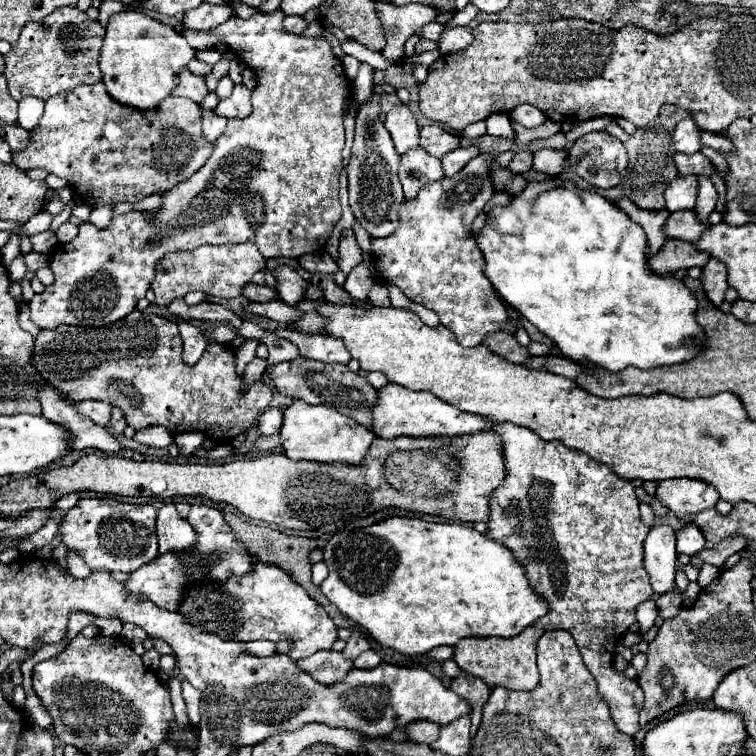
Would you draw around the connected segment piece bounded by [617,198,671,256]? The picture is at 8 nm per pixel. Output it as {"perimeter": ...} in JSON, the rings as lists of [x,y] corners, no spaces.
{"perimeter":[[[629,198],[617,200],[617,206],[633,222],[637,222],[645,230],[645,234],[647,234],[647,256],[655,256],[655,252],[659,252],[659,248],[667,242],[667,238],[663,236],[663,224],[671,212],[669,210],[655,210],[655,212],[643,210],[637,204],[633,204]]]}

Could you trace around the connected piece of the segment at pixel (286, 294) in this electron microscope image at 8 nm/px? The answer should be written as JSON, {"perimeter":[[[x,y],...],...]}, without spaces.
{"perimeter":[[[275,266],[275,280],[277,280],[277,294],[279,294],[279,298],[285,300],[291,306],[295,306],[303,298],[303,292],[309,286],[309,282],[305,282],[289,266]]]}

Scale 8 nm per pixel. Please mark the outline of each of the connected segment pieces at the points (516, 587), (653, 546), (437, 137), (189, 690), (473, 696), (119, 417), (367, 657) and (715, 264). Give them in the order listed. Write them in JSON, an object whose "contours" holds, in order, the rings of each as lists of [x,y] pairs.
{"contours":[[[[393,516],[357,532],[339,532],[331,536],[323,554],[329,576],[321,584],[321,592],[329,602],[361,628],[369,630],[381,646],[407,656],[421,656],[437,646],[455,646],[461,638],[471,636],[513,638],[549,612],[549,604],[531,588],[513,552],[479,534],[469,524]]],[[[671,526],[651,528],[645,540],[645,568],[651,576],[651,586],[657,594],[675,590],[675,532]]],[[[431,124],[431,126],[423,126],[421,128],[421,140],[419,140],[419,144],[431,156],[443,158],[447,152],[459,148],[459,136],[453,136],[451,132],[443,130],[437,124]]],[[[183,680],[183,700],[187,704],[189,720],[199,720],[197,706],[199,706],[199,700],[201,700],[201,692],[195,686],[191,686],[187,680]]],[[[463,674],[463,676],[459,676],[459,678],[453,680],[451,690],[455,690],[471,706],[471,710],[469,710],[471,736],[475,736],[477,734],[477,728],[481,724],[481,712],[483,712],[485,702],[489,700],[491,688],[481,678],[473,678],[469,674]]],[[[113,408],[113,414],[111,414],[111,422],[109,422],[109,426],[111,426],[113,434],[121,434],[121,432],[125,430],[127,422],[125,422],[125,416],[123,416],[123,412],[121,412],[119,408]]],[[[367,650],[359,658],[355,658],[355,668],[373,668],[379,664],[381,664],[381,658],[375,650]]],[[[711,258],[709,264],[703,268],[701,282],[703,282],[703,288],[705,288],[707,298],[709,298],[715,306],[721,306],[723,296],[725,296],[725,290],[729,288],[729,284],[727,284],[727,268],[725,268],[725,264],[723,264],[721,260]]]]}

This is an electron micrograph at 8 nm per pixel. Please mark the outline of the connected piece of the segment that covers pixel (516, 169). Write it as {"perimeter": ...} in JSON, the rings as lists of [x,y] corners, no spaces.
{"perimeter":[[[517,152],[509,164],[509,170],[513,174],[523,174],[533,166],[533,152]]]}

